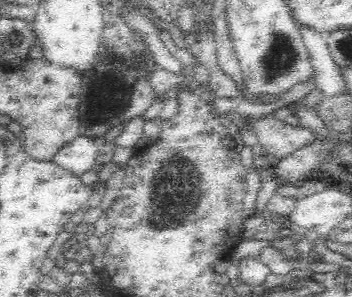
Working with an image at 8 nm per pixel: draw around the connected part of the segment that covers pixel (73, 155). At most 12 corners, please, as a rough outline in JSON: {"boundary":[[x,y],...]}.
{"boundary":[[79,136],[53,161],[82,178],[95,165],[97,145]]}

